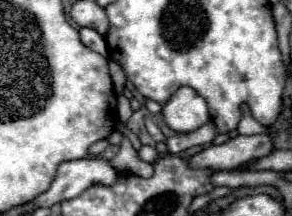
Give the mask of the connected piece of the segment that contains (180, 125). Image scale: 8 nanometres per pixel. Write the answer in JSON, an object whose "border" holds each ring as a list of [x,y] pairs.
{"border":[[[180,88],[168,104],[164,104],[164,120],[166,124],[182,134],[194,132],[196,128],[210,122],[206,100],[192,88]]]}

